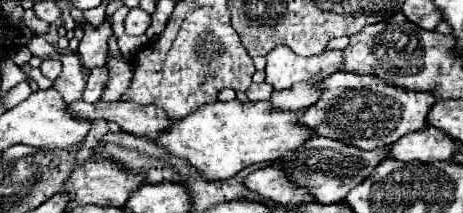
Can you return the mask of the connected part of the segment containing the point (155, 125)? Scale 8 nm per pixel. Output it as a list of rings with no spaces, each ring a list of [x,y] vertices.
[[[75,101],[69,105],[69,113],[73,117],[81,117],[87,121],[93,119],[105,119],[117,123],[123,131],[147,139],[157,139],[157,135],[173,123],[165,111],[153,105],[137,105],[129,101],[117,101],[117,103],[85,103],[85,101]]]

